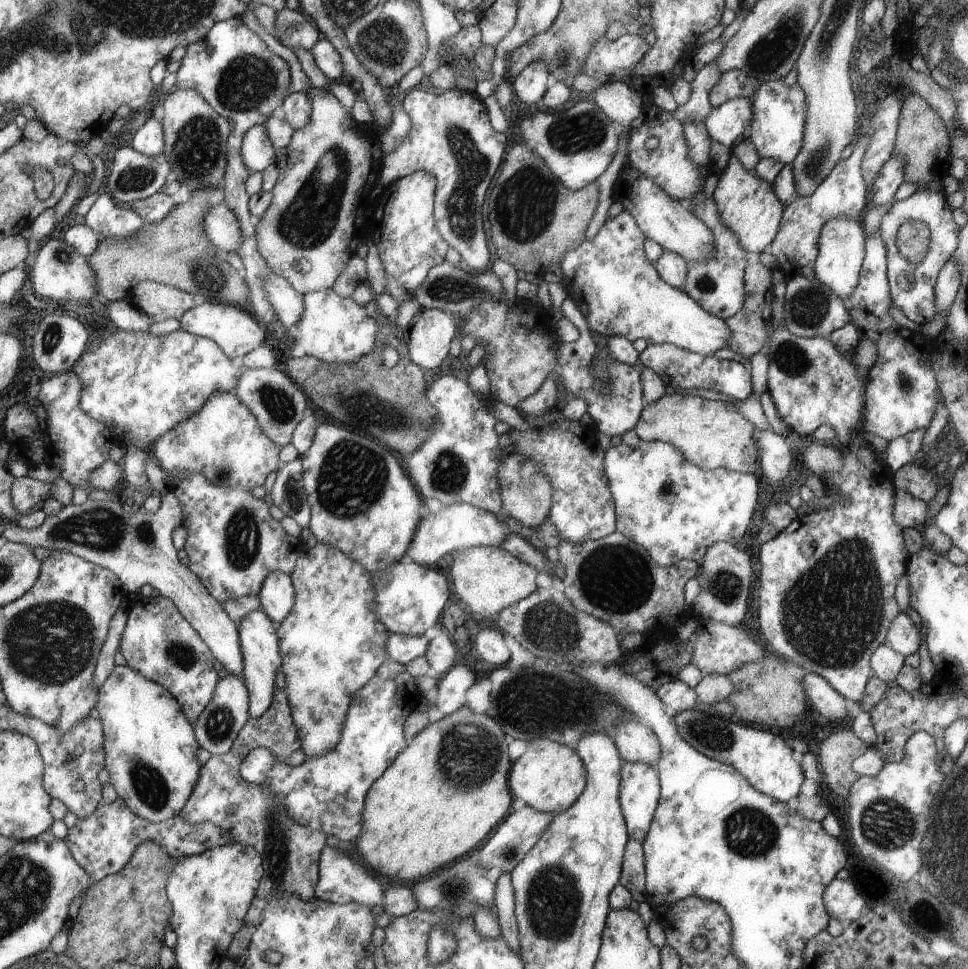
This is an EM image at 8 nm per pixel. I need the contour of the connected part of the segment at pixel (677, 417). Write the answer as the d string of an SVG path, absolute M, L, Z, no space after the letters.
M679 393L664 394L660 399L645 406L641 413L641 421L635 428L637 436L644 442L666 442L678 448L684 460L694 464L700 469L726 468L729 471L746 472L756 474L756 460L758 460L758 448L752 440L754 426L727 402L704 400L696 396L687 396Z

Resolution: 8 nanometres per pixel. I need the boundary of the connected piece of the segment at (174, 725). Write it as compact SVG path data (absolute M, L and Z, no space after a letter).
M127 665L114 666L98 690L94 713L100 716L105 726L106 770L110 774L110 783L117 796L122 798L137 816L154 823L165 822L180 814L197 787L198 772L201 771L202 765L197 755L200 745L196 730L173 694Z

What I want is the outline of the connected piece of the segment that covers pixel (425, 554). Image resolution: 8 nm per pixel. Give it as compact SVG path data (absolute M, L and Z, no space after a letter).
M465 503L444 504L439 512L428 511L426 518L418 522L418 529L414 532L413 543L406 552L406 559L422 566L433 567L446 554L455 555L476 546L500 548L508 534L508 527L492 512Z

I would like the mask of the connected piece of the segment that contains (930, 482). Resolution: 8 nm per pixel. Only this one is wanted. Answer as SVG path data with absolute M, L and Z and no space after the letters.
M906 464L894 474L894 484L898 490L904 490L923 502L930 502L943 482L928 468L919 468L915 464Z

